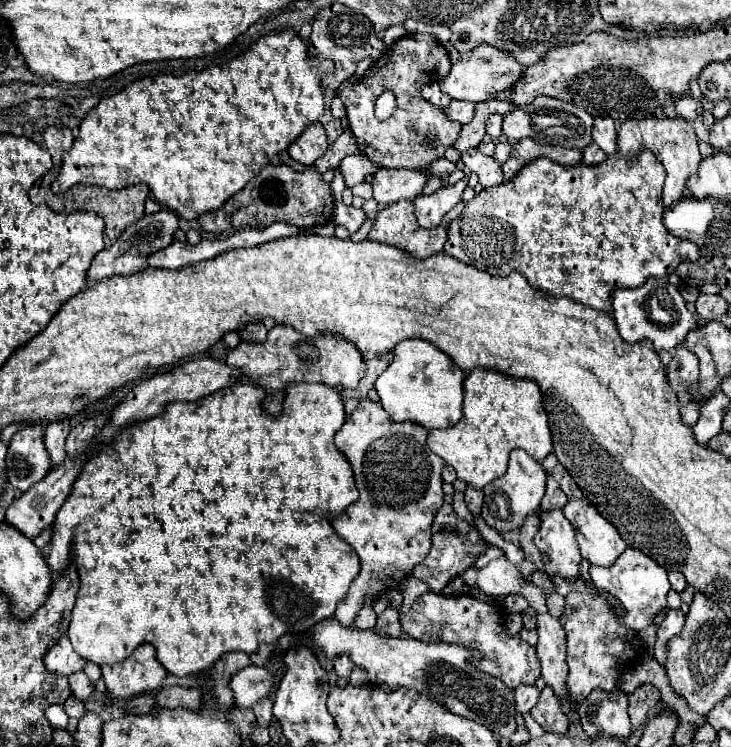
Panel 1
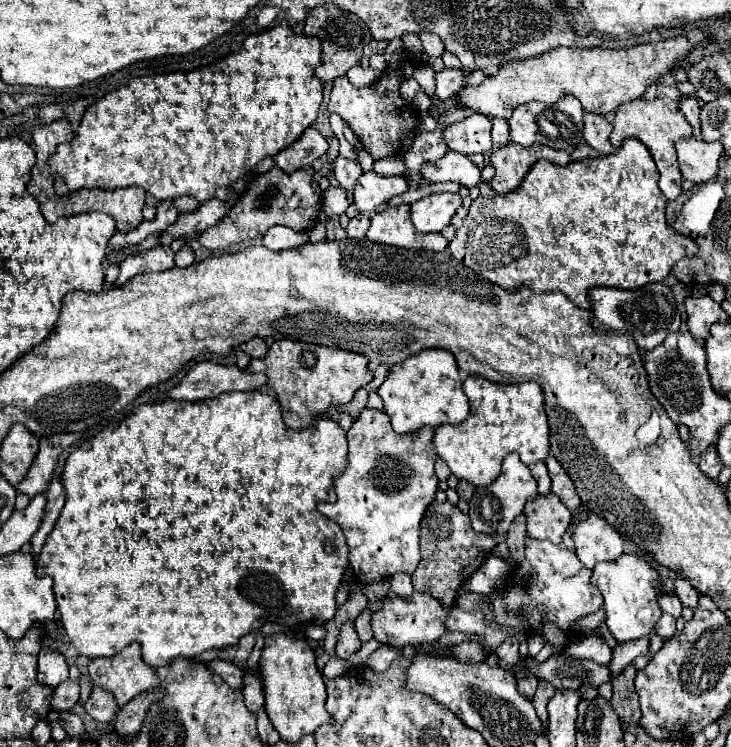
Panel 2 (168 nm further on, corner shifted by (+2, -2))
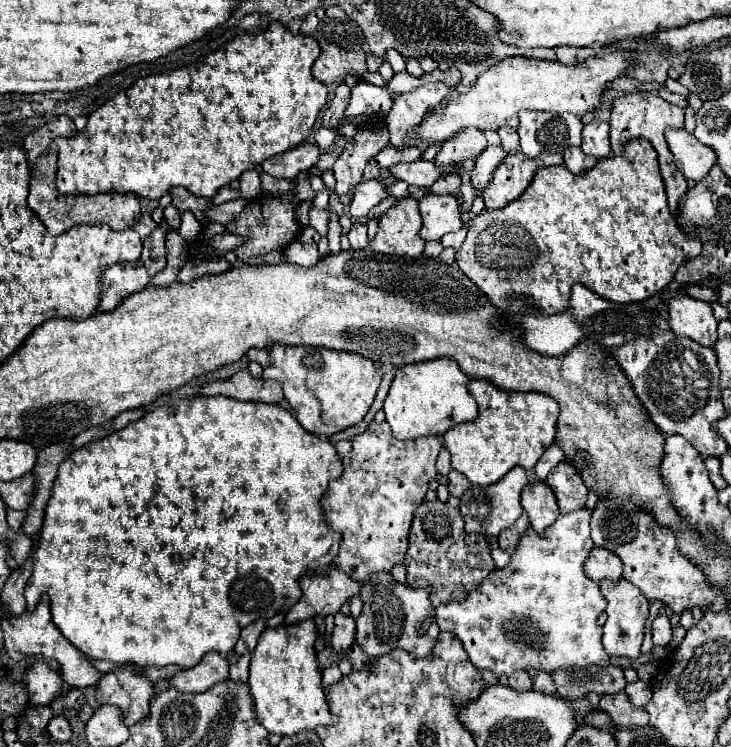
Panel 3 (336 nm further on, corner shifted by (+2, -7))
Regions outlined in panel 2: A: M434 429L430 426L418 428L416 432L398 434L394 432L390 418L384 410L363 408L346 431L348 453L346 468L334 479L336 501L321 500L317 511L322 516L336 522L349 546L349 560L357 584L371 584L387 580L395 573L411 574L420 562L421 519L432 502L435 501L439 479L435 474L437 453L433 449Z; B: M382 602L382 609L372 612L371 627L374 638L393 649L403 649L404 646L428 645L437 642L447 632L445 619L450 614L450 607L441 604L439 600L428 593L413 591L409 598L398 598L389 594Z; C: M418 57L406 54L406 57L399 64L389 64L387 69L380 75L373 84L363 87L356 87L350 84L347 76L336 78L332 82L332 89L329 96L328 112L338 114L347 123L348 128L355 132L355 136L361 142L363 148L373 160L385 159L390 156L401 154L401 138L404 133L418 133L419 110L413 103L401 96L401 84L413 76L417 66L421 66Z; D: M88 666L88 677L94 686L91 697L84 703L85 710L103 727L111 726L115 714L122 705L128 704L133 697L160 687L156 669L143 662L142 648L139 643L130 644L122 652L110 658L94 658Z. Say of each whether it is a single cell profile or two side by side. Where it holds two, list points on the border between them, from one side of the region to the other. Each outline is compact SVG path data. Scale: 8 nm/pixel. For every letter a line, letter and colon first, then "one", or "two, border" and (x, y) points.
A: one
B: one
C: one
D: two, border (94, 687), (103, 687), (107, 690), (119, 707)

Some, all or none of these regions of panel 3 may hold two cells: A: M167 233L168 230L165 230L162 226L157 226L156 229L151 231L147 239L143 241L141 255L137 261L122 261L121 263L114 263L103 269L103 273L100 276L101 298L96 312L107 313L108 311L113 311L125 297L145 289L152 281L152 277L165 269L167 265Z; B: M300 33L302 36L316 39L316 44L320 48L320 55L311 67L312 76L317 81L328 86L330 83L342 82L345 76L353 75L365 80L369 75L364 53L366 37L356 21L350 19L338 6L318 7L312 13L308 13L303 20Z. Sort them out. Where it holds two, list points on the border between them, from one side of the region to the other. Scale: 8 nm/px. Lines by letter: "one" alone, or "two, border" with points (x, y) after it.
A: one
B: one

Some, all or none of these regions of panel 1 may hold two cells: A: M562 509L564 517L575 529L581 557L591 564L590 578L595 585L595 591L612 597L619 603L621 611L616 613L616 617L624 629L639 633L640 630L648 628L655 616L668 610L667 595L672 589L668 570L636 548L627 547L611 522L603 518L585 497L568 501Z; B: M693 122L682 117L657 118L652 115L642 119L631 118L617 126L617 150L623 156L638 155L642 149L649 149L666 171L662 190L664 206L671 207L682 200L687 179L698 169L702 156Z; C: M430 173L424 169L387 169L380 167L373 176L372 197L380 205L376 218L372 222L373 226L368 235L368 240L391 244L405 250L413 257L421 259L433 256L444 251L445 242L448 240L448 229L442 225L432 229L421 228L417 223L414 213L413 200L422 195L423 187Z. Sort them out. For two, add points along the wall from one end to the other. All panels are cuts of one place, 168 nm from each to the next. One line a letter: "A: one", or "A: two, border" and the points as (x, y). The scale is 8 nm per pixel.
A: two, border (628, 547), (613, 563), (606, 567), (591, 565)
B: one
C: two, border (412, 201), (399, 199), (380, 207)

